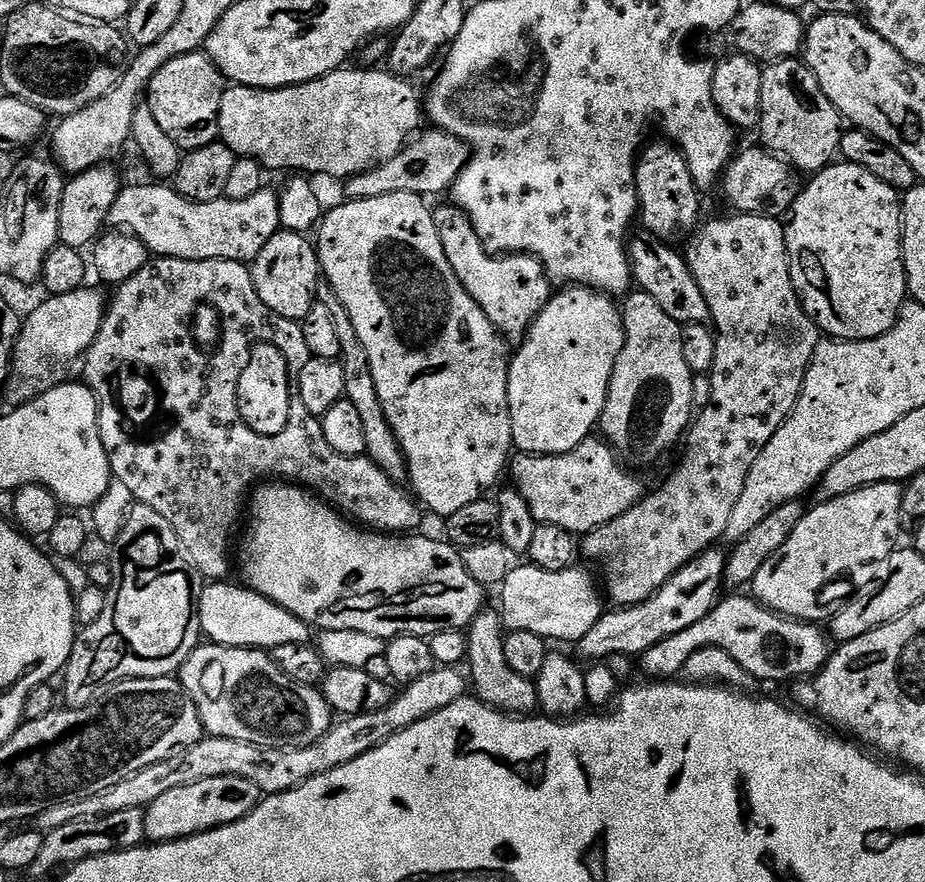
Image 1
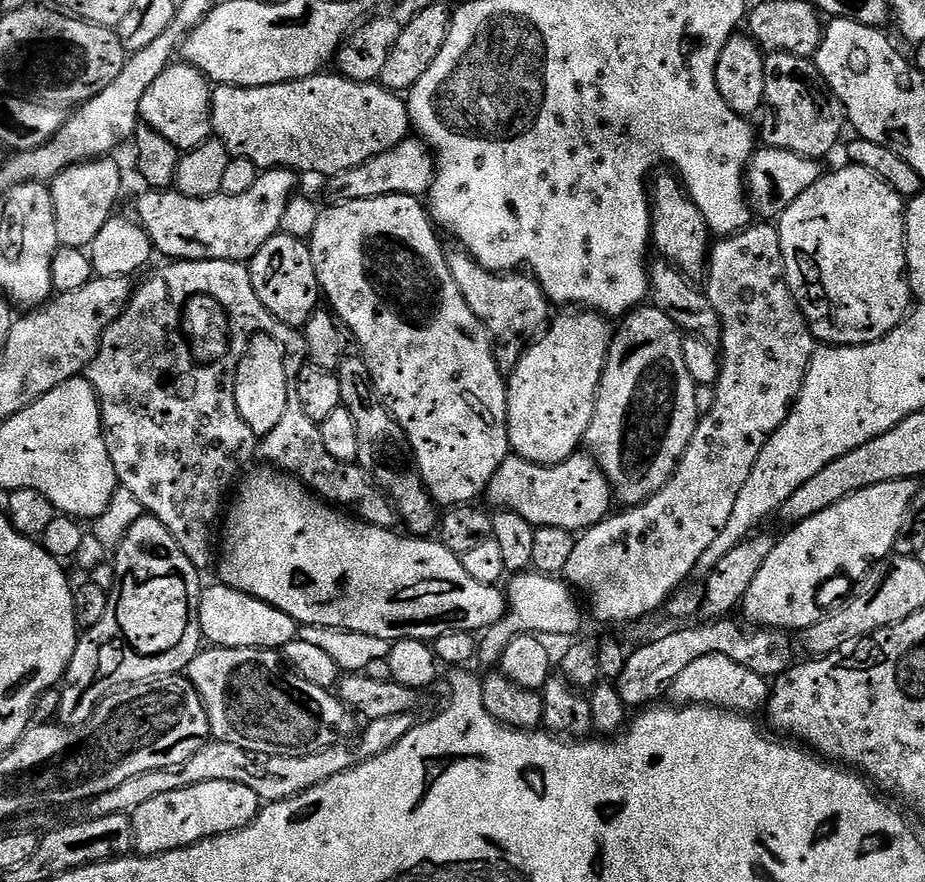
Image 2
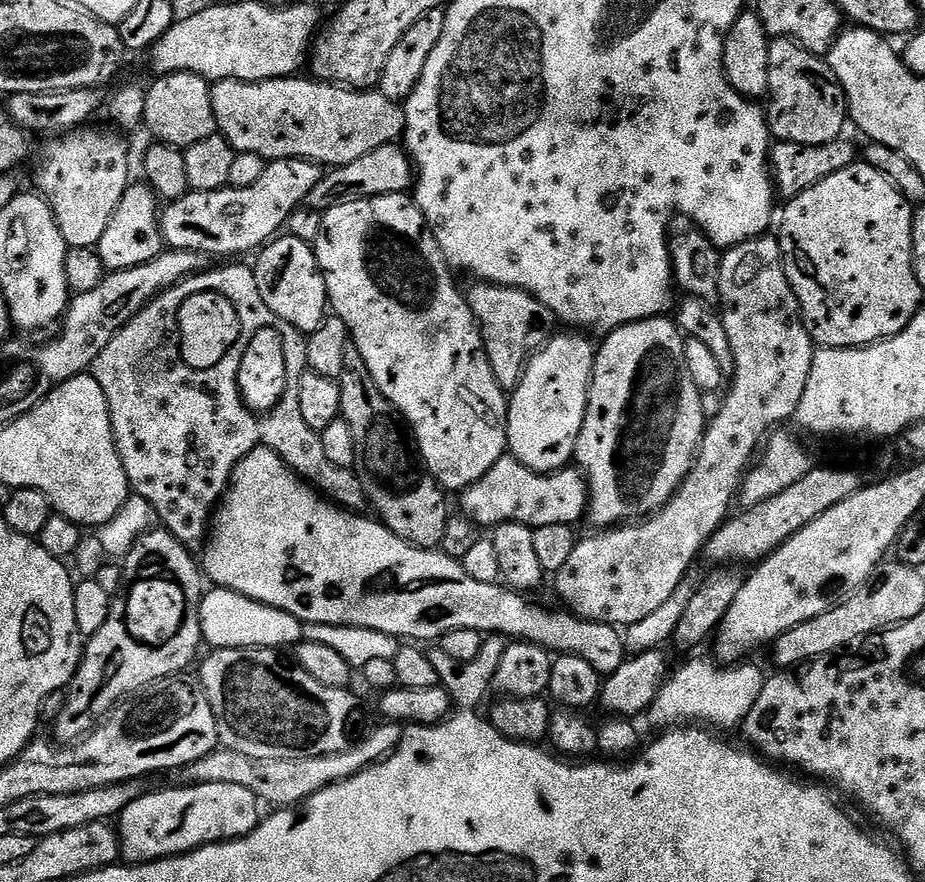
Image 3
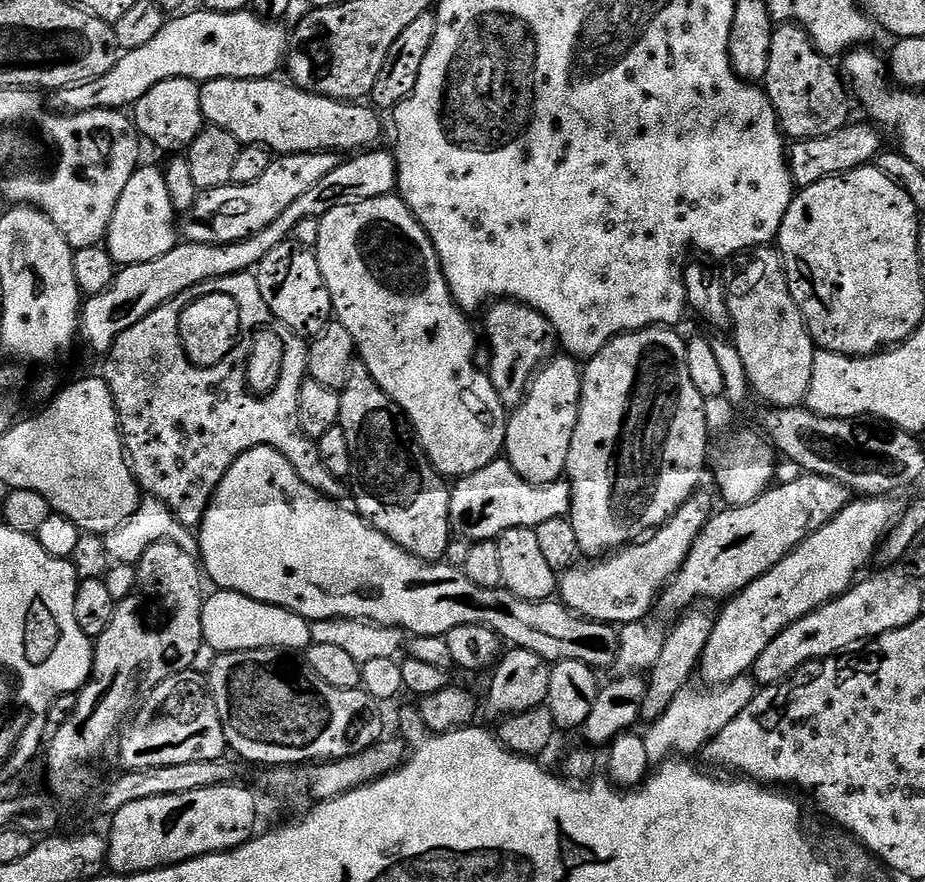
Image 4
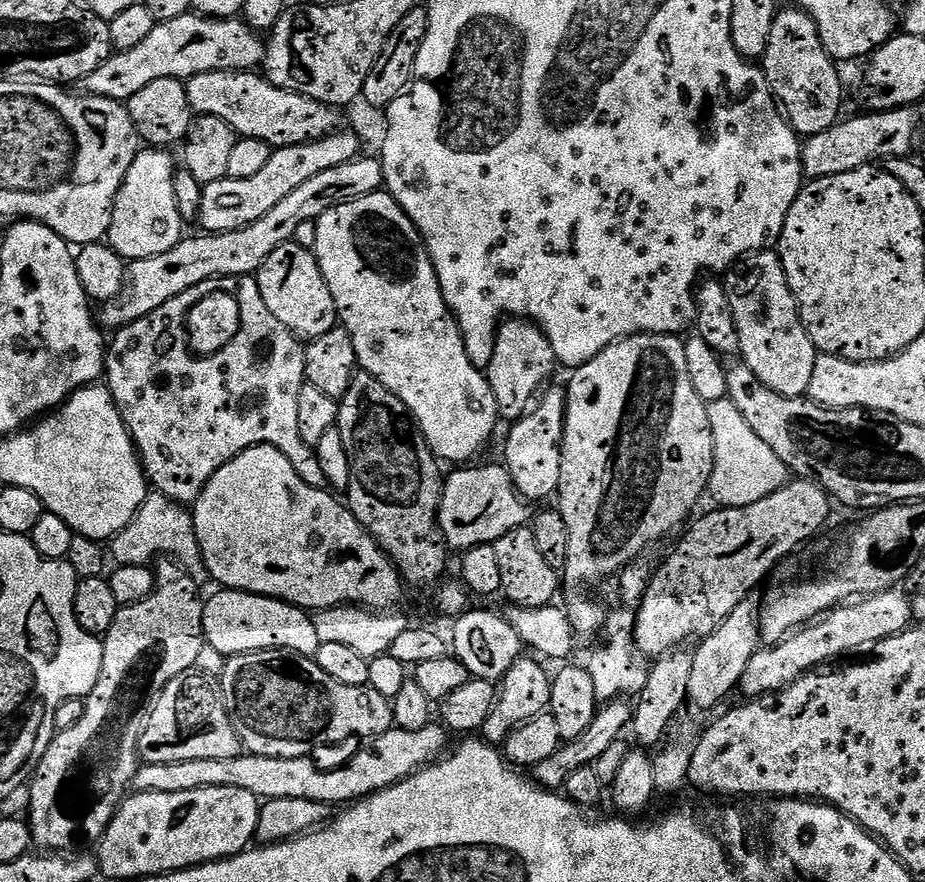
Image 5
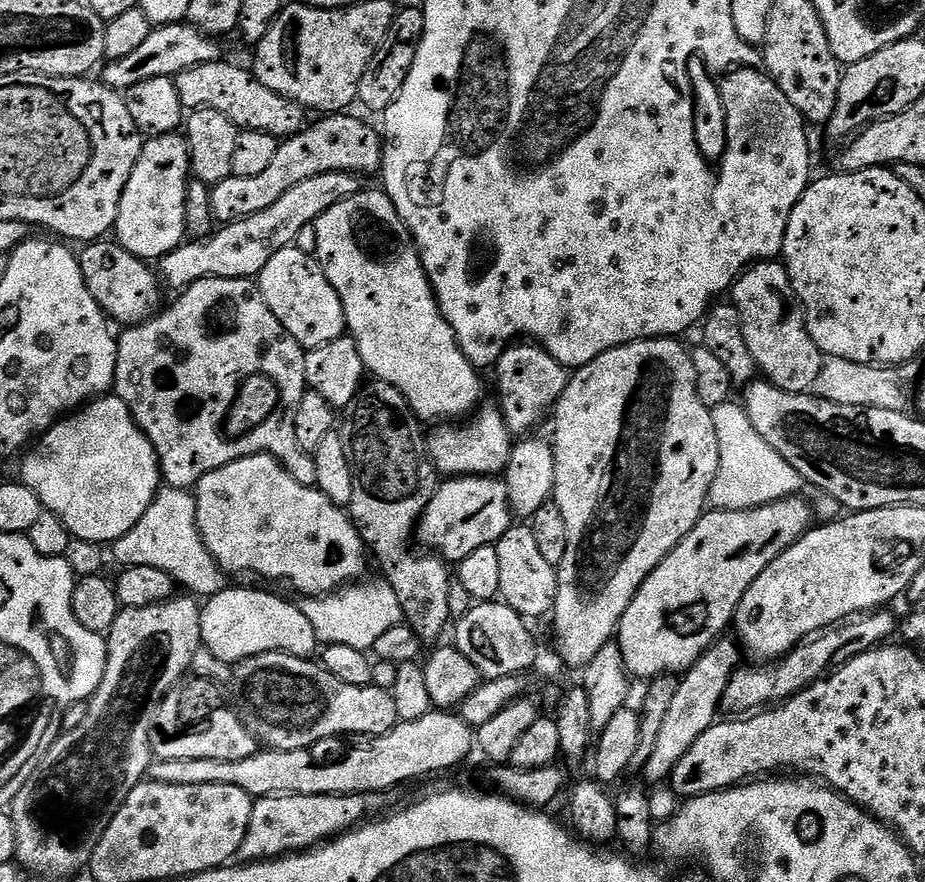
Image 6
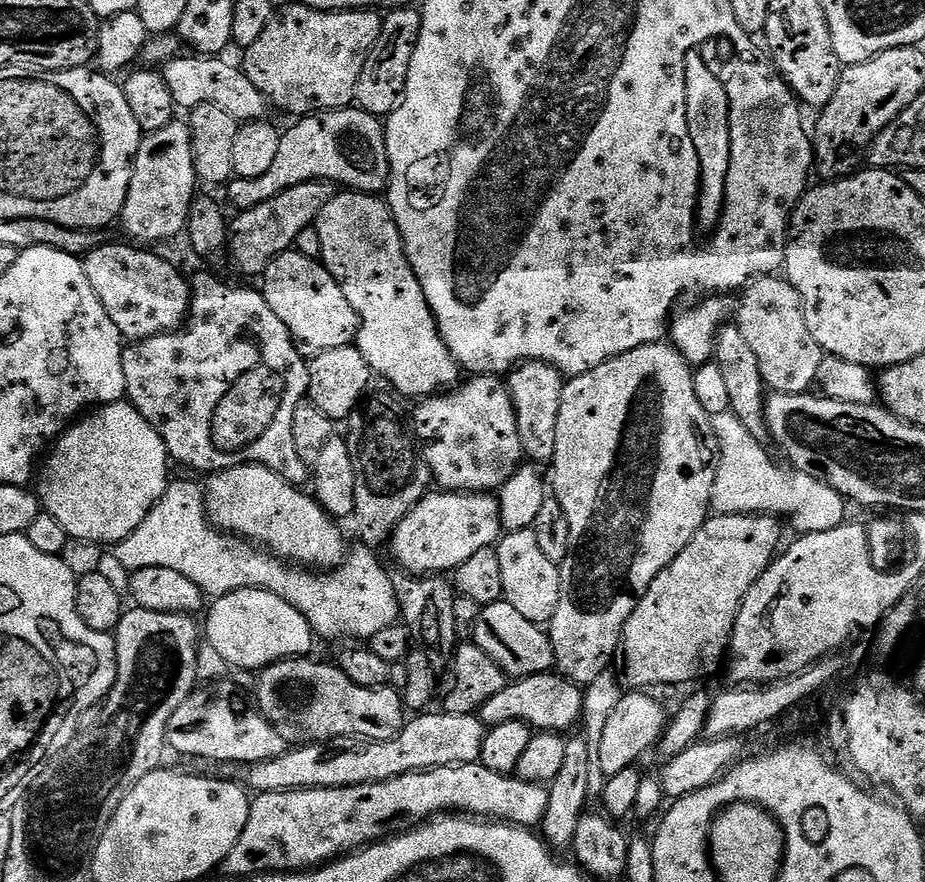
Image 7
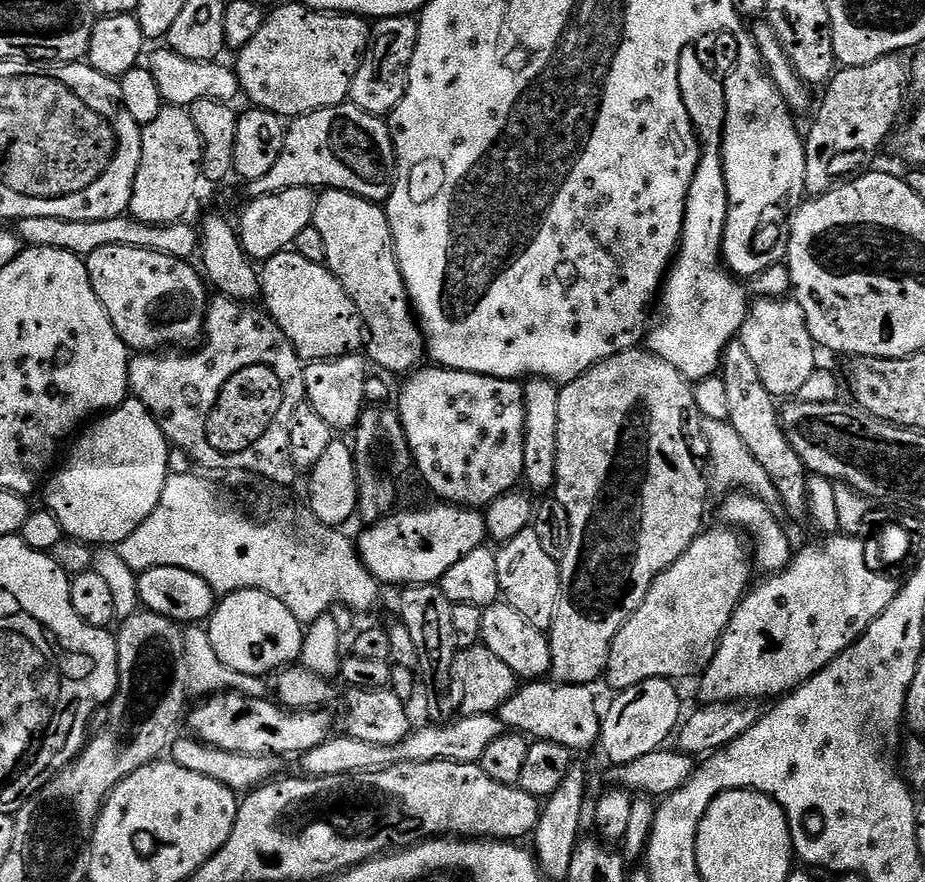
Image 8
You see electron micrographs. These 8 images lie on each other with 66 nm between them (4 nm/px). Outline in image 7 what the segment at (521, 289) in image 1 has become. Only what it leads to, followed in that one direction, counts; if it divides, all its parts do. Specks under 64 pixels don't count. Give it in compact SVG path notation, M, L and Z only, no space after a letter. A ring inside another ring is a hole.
M526 360L507 373L506 383L518 424L518 442L522 442L524 456L533 465L547 465L554 458L554 442L558 430L558 410L562 406L565 377L557 368L537 360Z

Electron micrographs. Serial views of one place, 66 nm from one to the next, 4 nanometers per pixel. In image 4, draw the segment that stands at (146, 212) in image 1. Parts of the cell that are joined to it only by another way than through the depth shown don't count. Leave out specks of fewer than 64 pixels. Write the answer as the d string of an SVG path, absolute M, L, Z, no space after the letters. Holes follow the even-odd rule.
M299 152L289 156L277 155L266 174L249 184L227 184L224 188L209 188L197 195L192 211L182 220L182 236L190 244L229 244L264 230L306 190L312 189L330 170L340 163L335 152Z

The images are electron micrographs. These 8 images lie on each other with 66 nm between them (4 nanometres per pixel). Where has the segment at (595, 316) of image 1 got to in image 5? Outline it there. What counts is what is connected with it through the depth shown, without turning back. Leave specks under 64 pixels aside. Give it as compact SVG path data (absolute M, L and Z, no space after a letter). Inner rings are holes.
M552 386L537 399L531 412L521 420L515 421L508 432L508 441L504 444L503 463L506 465L510 478L514 482L516 491L525 501L544 500L547 496L555 497L560 490L560 475L562 474L562 438L564 437L564 411L568 405L566 392L563 387Z

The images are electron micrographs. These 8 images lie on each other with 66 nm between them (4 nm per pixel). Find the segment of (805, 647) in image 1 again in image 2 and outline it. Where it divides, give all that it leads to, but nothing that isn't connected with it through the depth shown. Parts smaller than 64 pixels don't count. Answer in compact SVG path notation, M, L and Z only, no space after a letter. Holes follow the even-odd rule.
M734 619L699 622L693 628L680 626L677 632L668 632L633 652L631 649L622 666L622 674L614 680L624 705L629 710L640 710L663 701L660 699L671 693L678 674L682 674L682 670L686 670L686 666L691 666L697 658L706 658L706 654L726 654L726 658L734 658L734 662L765 678L781 676L787 668L797 663L796 644L792 641L795 639L785 629L762 628Z

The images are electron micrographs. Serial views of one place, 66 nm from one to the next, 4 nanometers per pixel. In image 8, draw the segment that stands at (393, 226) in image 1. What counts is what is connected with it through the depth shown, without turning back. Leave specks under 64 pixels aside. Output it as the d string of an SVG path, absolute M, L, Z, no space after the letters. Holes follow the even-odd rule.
M329 188L321 191L316 197L312 227L318 230L318 234L322 234L322 242L326 246L324 264L329 272L336 275L338 282L360 311L360 319L364 321L366 329L367 359L375 367L377 364L388 372L411 373L421 363L419 360L425 359L426 345L400 273L400 263L396 257L396 243L390 230L387 211L377 201L343 192L341 188Z

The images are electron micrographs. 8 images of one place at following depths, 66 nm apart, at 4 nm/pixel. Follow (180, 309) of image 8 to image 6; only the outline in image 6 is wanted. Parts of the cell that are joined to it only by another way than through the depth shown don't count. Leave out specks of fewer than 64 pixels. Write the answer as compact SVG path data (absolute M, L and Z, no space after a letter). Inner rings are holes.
M108 242L89 243L85 247L88 249L84 253L82 251L79 253L82 278L90 294L94 294L94 298L99 302L105 316L111 318L115 323L117 320L120 326L143 324L153 315L154 310L161 307L161 281L153 269L152 272L148 269L151 267L145 261L130 254L122 245L115 242L104 243Z

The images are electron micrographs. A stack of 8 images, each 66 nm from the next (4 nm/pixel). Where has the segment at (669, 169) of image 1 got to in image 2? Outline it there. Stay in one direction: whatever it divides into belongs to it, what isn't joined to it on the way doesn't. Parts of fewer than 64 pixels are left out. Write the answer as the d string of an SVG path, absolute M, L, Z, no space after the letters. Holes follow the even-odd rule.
M657 175L650 184L650 203L652 205L652 244L660 251L659 255L667 260L669 264L673 264L679 272L684 273L689 280L697 282L703 281L708 274L708 258L712 251L714 243L714 233L709 228L706 218L702 214L702 210L698 210L698 206L692 200L692 195L685 188L683 180L679 175L672 176Z

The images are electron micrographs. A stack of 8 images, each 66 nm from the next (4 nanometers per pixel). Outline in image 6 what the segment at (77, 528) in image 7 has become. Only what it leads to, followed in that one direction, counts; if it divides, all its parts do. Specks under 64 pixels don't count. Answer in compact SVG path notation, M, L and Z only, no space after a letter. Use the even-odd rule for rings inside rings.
M105 394L83 405L75 414L57 420L53 428L48 429L43 436L35 441L34 447L31 450L23 453L19 463L20 462L19 483L24 484L30 490L34 490L34 494L38 494L44 510L46 512L52 512L58 518L62 518L62 526L66 526L66 530L73 538L85 540L86 542L94 542L101 546L111 545L118 538L122 538L122 534L134 530L134 526L138 526L142 514L146 514L146 510L152 504L156 493L159 492L162 487L160 459L156 456L154 446L149 442L148 435L140 431L140 427L137 426L136 419L132 417L132 412L126 406L126 402L122 402L122 398L115 394Z

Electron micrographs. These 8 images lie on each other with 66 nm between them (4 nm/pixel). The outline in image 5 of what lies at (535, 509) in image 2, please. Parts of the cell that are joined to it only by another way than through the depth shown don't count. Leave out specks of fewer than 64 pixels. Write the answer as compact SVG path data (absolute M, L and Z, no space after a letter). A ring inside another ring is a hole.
M503 463L484 464L481 468L472 467L476 466L457 467L452 473L447 473L444 482L444 493L440 499L440 529L444 535L445 545L452 550L467 550L483 544L495 544L498 538L502 538L502 534L510 534L510 530L523 528L530 520L529 505L516 491L514 482Z

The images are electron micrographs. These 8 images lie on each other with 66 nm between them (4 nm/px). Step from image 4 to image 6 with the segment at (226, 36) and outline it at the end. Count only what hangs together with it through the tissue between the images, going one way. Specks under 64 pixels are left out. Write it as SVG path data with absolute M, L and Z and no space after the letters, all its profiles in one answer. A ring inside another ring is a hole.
M187 22L166 24L153 30L150 38L146 38L146 42L142 42L142 46L138 46L138 50L126 54L126 58L108 60L102 68L102 73L104 72L102 82L108 88L127 90L138 82L146 82L146 78L158 78L159 76L175 78L177 74L188 68L221 59L222 52L216 44L219 43L215 39L210 38L205 32L200 32L197 28L193 28Z

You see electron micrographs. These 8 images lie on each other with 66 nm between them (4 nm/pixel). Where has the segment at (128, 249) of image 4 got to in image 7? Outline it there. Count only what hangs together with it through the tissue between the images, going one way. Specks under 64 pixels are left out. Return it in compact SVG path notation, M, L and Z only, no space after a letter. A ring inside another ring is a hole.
M184 122L167 124L162 126L162 130L149 132L141 139L119 223L124 224L133 241L144 246L156 246L152 244L159 240L172 240L187 229L190 206L197 195L198 181L188 125Z

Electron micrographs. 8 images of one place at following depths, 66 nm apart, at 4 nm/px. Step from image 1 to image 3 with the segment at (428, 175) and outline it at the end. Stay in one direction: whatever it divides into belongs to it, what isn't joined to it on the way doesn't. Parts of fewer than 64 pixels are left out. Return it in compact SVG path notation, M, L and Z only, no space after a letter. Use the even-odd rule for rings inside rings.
M399 143L378 146L378 150L370 150L370 154L358 158L358 162L350 162L341 168L333 168L321 175L318 186L310 190L306 204L315 212L323 213L346 202L365 200L371 196L407 193L414 184L414 165L412 157Z

